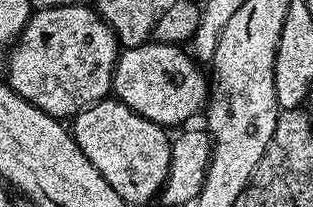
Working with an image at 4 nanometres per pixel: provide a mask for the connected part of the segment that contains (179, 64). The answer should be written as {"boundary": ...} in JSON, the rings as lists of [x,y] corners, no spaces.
{"boundary":[[[145,44],[135,48],[122,48],[118,54],[118,61],[114,67],[113,95],[121,100],[136,114],[148,118],[152,122],[163,126],[170,124],[185,125],[189,116],[194,116],[203,111],[208,99],[208,76],[201,72],[199,61],[185,47],[176,44]]]}

